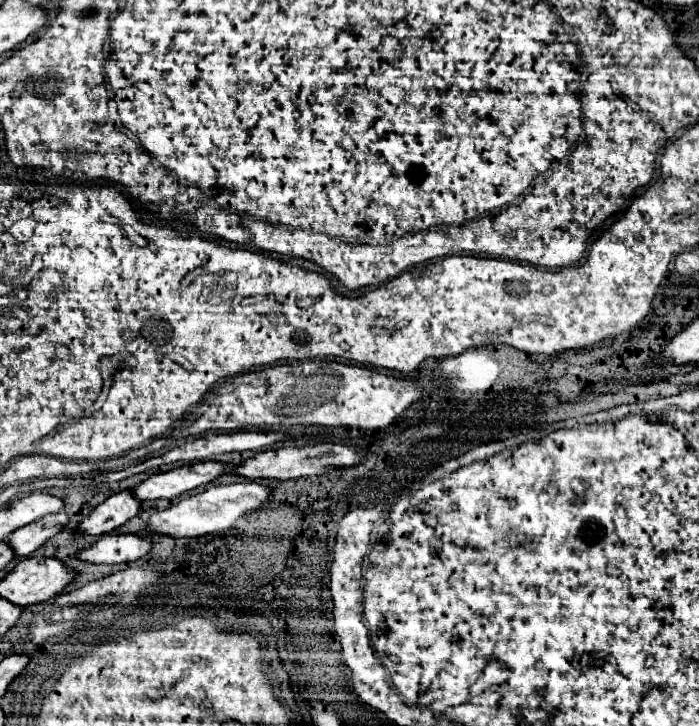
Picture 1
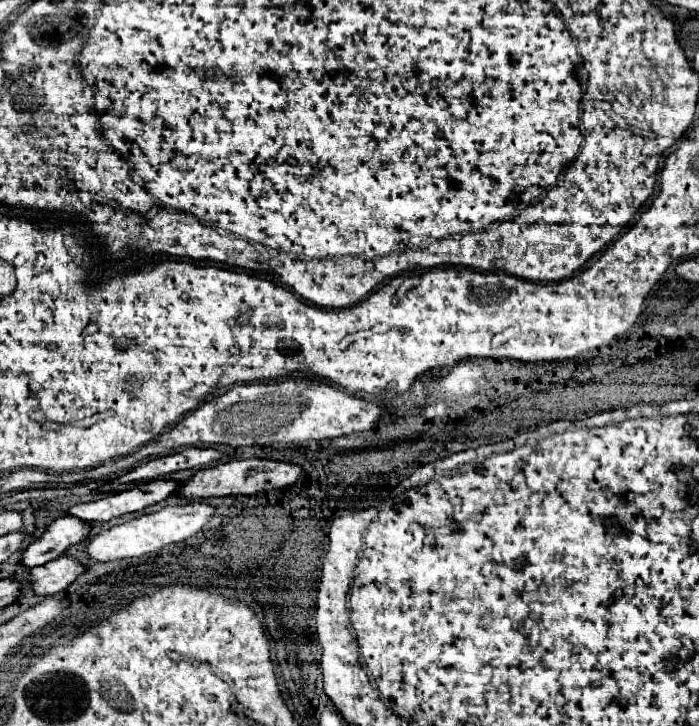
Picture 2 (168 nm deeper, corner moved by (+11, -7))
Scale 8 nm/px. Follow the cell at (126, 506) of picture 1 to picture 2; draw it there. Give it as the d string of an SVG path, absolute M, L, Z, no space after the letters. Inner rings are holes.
M61 516L49 524L45 534L37 538L25 552L23 564L33 568L61 556L69 546L81 544L91 532L91 524L77 516Z

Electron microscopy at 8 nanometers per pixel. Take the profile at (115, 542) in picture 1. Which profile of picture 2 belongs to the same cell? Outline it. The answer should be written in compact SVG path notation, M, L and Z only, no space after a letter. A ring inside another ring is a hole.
M59 556L45 566L35 566L31 570L31 578L35 584L35 594L39 596L53 596L65 590L75 578L85 572L85 564L75 560L73 556Z

